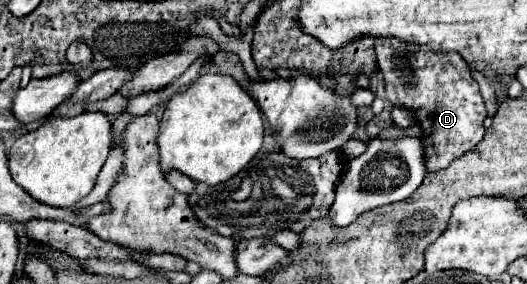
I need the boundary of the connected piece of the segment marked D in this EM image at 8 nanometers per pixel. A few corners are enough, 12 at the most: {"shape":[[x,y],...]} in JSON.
{"shape":[[376,38],[386,100],[422,128],[426,172],[484,136],[456,54]]}

